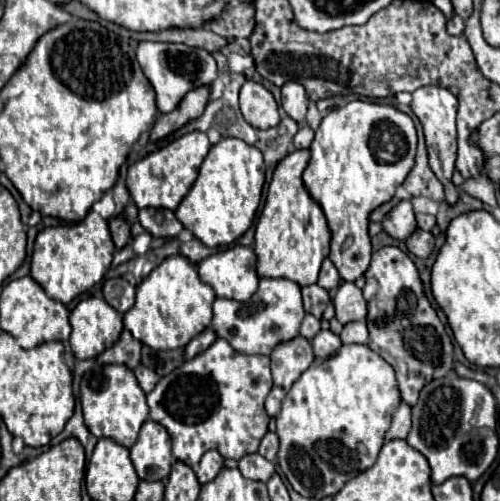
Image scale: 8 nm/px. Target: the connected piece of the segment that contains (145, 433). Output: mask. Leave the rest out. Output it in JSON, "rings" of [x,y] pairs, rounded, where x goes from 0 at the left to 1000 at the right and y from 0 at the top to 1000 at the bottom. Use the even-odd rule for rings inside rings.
{"rings":[[[294,838],[274,882],[262,890],[262,922],[282,958],[330,958],[346,930],[342,870],[334,858],[310,842]]]}

